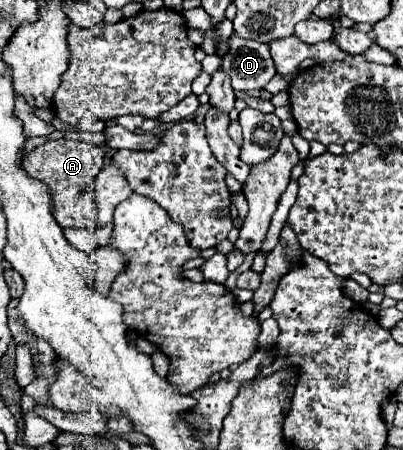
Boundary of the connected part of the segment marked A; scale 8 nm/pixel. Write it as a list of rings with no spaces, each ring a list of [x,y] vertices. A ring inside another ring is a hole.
[[[66,138],[48,140],[26,156],[26,170],[30,170],[30,176],[38,178],[50,186],[54,218],[62,228],[70,226],[70,228],[92,230],[92,226],[96,222],[94,178],[102,168],[104,168],[104,150],[100,146],[72,142]]]

